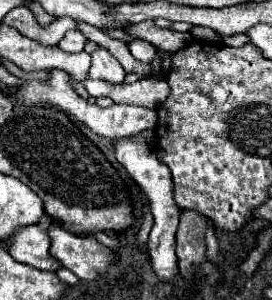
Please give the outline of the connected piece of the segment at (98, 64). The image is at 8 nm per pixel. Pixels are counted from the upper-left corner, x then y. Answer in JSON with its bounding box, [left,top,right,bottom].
[90,46,126,84]

